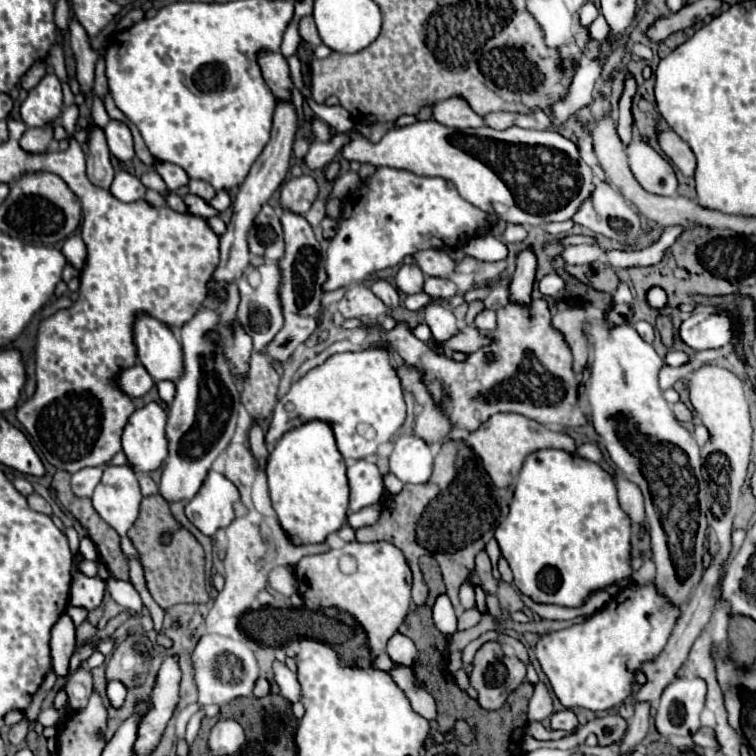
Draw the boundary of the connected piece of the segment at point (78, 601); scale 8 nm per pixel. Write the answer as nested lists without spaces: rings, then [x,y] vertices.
[[[76,571],[70,591],[70,605],[96,609],[102,603],[104,591],[106,591],[106,581],[102,577],[86,577],[82,571]]]

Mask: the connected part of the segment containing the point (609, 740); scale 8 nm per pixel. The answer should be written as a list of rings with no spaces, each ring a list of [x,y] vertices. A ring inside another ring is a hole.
[[[606,715],[606,717],[600,717],[600,719],[592,721],[590,729],[596,733],[598,745],[604,747],[604,745],[618,743],[626,733],[628,723],[620,715]]]

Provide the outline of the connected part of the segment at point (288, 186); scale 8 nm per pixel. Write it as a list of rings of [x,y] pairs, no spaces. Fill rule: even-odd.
[[[302,175],[282,183],[280,187],[280,207],[296,215],[304,215],[318,195],[318,185],[310,175]]]

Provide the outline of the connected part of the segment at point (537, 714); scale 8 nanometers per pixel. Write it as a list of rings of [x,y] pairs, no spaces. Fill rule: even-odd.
[[[536,683],[534,695],[528,707],[528,721],[544,721],[550,715],[552,715],[552,697],[548,695],[548,689],[544,683]]]

